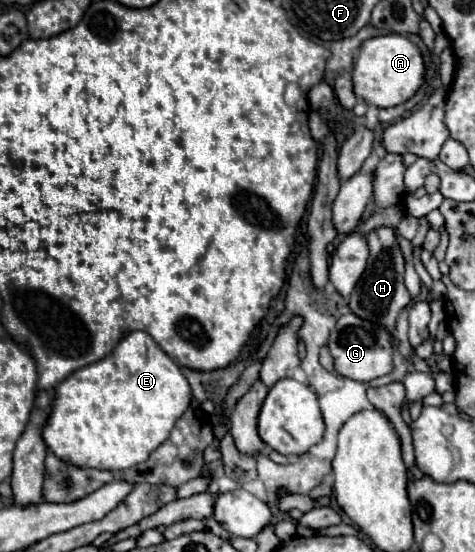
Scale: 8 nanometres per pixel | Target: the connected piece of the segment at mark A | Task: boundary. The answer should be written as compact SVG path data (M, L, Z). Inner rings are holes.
M385 34L363 42L353 66L353 90L367 104L391 108L407 102L425 82L425 60L421 50L401 34Z

